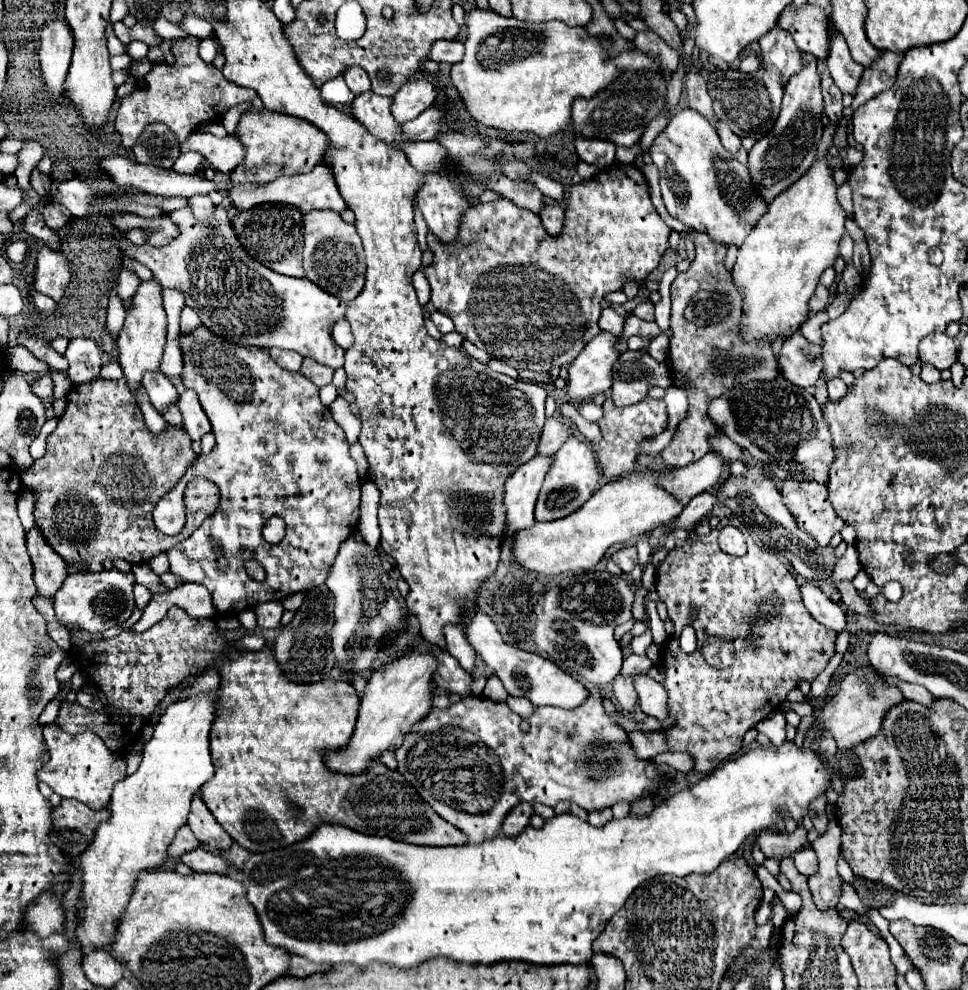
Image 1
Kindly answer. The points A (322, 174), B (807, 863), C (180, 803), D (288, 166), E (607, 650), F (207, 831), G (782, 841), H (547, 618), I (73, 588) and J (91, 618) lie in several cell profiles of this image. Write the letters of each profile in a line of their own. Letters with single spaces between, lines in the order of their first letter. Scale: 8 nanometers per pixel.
A
B
C
D
E H
F
G
I J

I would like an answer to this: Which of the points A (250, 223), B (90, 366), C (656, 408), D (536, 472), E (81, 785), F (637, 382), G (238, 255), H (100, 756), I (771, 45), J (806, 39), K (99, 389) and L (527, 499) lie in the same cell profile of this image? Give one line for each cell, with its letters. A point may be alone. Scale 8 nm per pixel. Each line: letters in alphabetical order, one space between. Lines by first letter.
A
B
C
D L
E H
F
G
I
J
K

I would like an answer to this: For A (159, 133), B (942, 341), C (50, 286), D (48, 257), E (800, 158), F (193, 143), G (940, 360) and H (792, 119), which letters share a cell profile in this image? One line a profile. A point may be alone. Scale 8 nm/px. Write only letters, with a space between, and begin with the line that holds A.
A
B G
C D
E H
F

